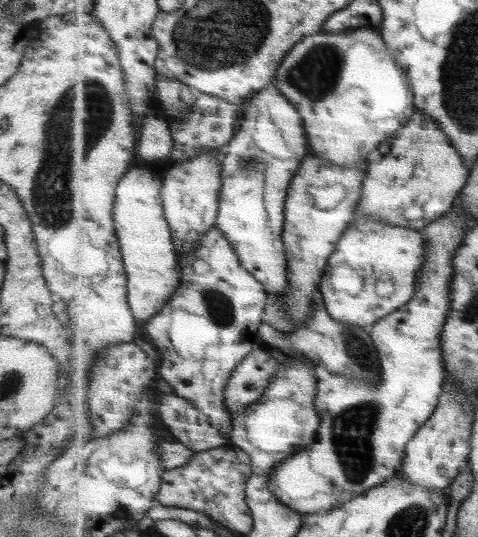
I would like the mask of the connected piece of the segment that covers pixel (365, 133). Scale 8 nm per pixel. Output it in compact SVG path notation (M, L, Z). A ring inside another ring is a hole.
M366 27L352 33L324 31L303 39L288 53L274 78L275 85L279 85L303 114L313 151L336 165L348 167L367 161L376 149L381 149L385 141L398 137L399 131L414 117L408 115L408 111L414 109L414 113L417 112L412 81L408 80L408 73L400 67L392 50L388 49L388 38L383 36L380 29Z

